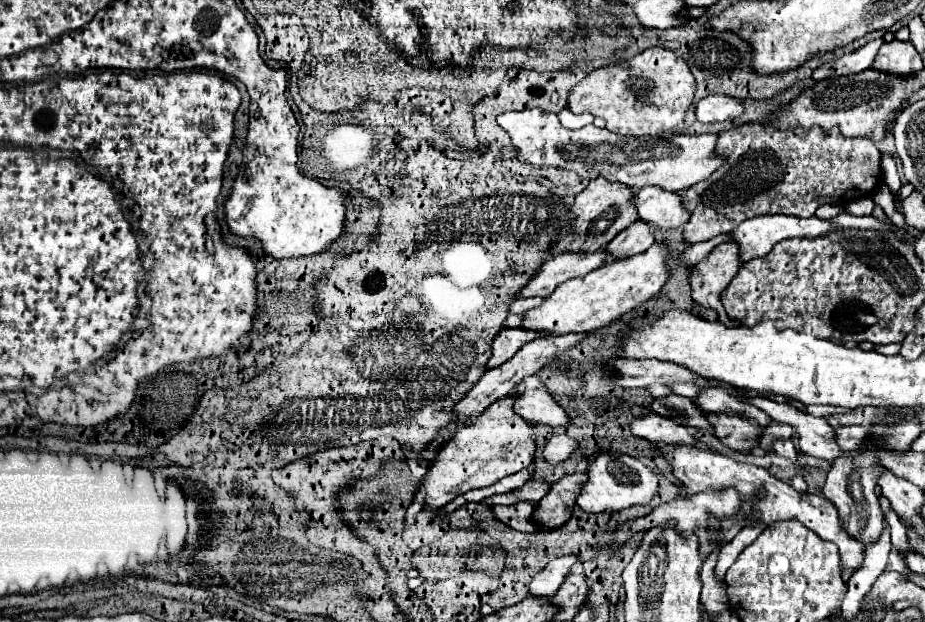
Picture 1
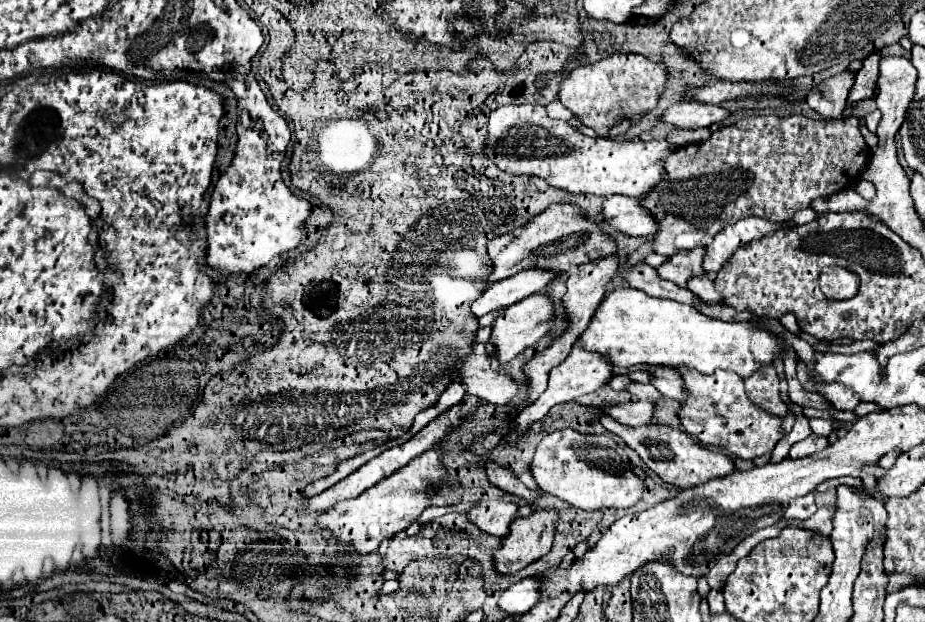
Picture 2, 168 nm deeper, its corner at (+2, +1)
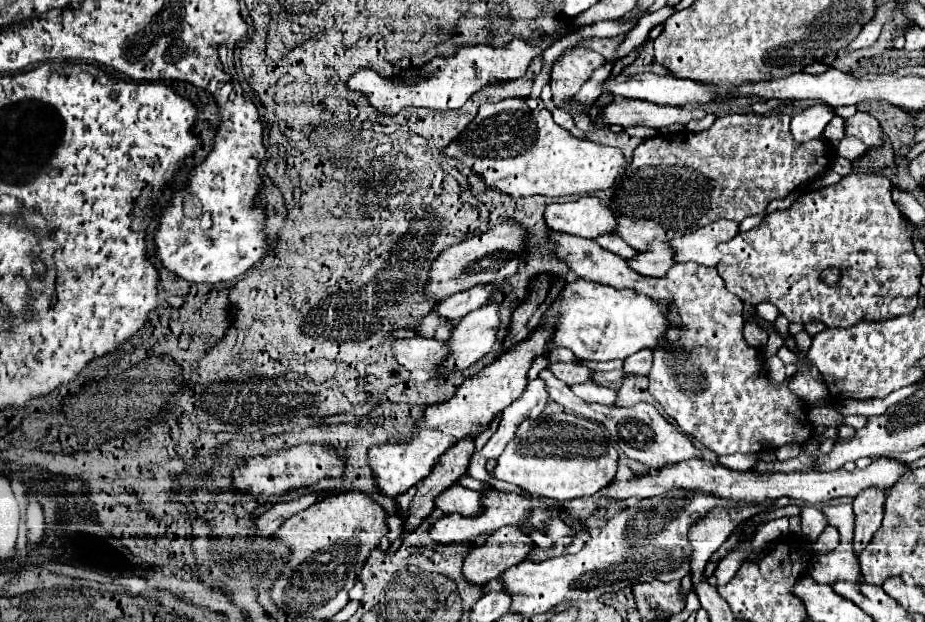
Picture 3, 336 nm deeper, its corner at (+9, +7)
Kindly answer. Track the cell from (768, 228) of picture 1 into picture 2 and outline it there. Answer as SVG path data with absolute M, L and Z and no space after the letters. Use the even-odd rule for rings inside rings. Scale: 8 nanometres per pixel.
M745 218L739 220L733 226L725 226L709 246L705 246L705 256L703 256L703 270L705 272L717 272L729 260L729 254L737 250L737 246L743 246L751 240L763 238L765 234L773 234L779 228L787 228L789 224L777 224L769 222L765 218Z

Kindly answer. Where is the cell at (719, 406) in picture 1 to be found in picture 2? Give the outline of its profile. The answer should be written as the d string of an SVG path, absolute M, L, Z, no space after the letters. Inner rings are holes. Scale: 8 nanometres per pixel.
M657 366L657 368L647 368L653 386L665 396L673 400L685 398L685 386L681 386L681 376L669 368L669 366Z

